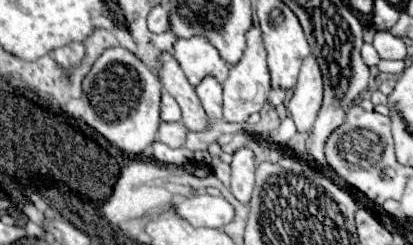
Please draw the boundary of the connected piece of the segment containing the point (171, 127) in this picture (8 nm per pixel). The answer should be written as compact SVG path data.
M160 123L158 141L166 143L168 147L182 147L186 143L188 129L182 123Z

